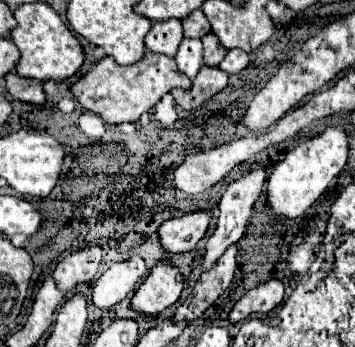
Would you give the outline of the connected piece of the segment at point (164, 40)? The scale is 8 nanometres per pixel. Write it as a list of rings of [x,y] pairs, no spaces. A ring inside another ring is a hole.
[[[156,21],[146,35],[146,47],[152,53],[162,53],[168,57],[176,55],[176,49],[180,47],[182,35],[182,23],[180,21]]]

